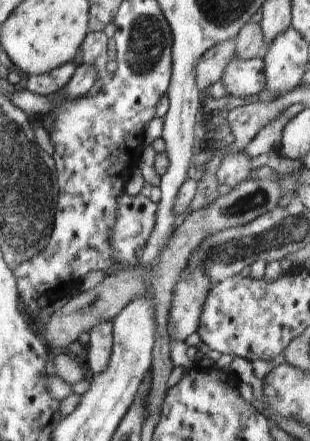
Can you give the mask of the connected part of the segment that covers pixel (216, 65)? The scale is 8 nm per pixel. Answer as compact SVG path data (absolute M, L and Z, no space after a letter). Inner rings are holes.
M234 40L221 42L202 55L195 70L195 83L201 93L209 85L213 85L221 79L224 67L236 53L235 48Z

